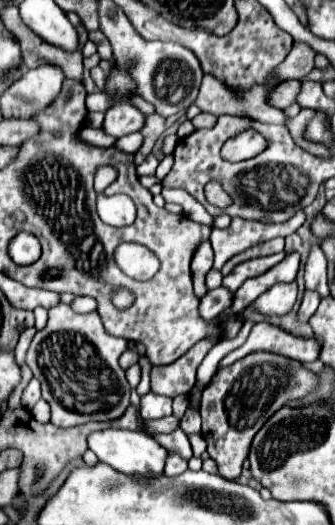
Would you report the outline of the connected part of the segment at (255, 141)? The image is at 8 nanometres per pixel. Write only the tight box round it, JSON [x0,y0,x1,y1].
[222,130,268,162]

